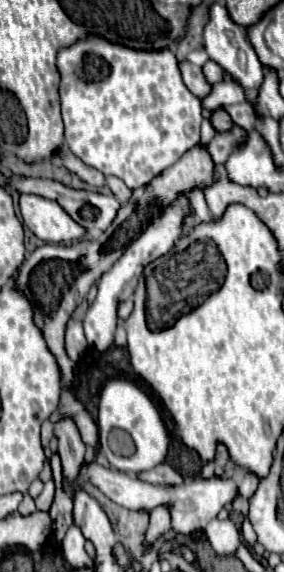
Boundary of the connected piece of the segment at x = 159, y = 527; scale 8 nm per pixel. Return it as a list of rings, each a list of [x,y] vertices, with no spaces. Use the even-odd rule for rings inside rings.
[[[168,505],[154,507],[150,513],[150,527],[146,531],[146,543],[148,545],[154,543],[166,531],[170,531],[170,507]]]

